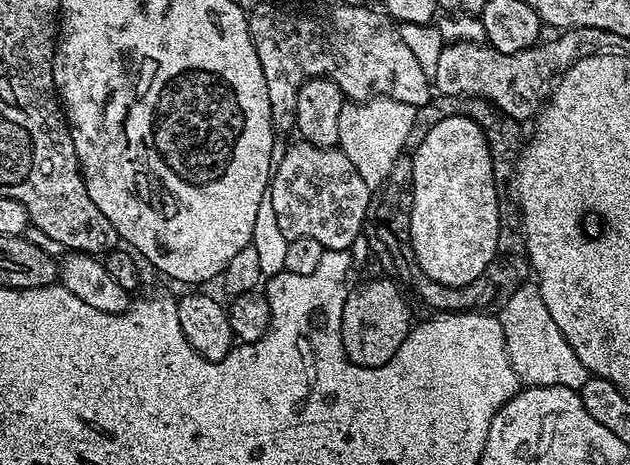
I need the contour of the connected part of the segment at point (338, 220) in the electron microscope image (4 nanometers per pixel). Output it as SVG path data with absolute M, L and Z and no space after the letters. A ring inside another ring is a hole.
M296 142L285 153L280 153L275 167L271 172L268 207L273 207L273 220L279 231L285 235L286 241L295 238L315 238L324 248L331 251L349 249L357 236L362 235L364 224L369 214L369 198L371 185L359 178L359 170L351 166L351 158L341 152L340 147L320 148L314 144Z

